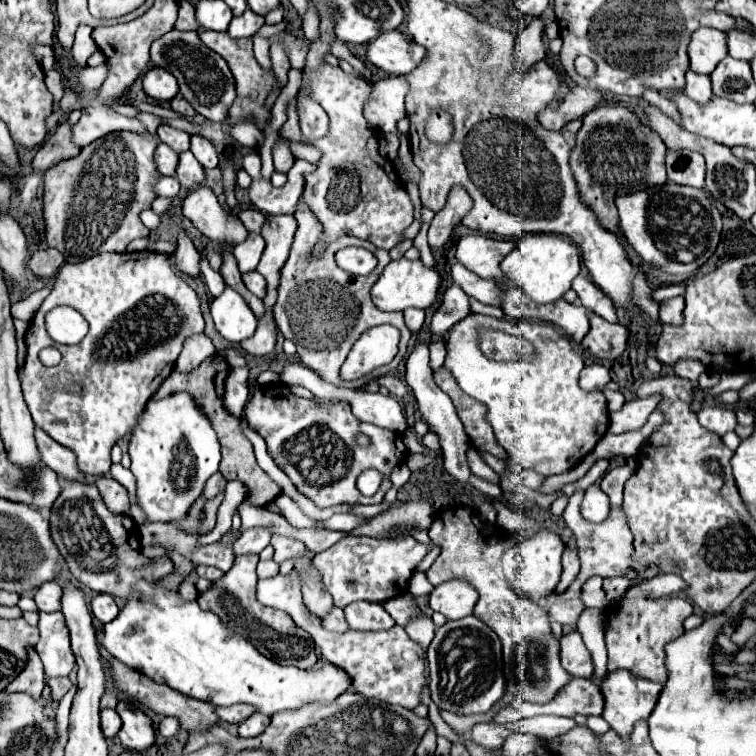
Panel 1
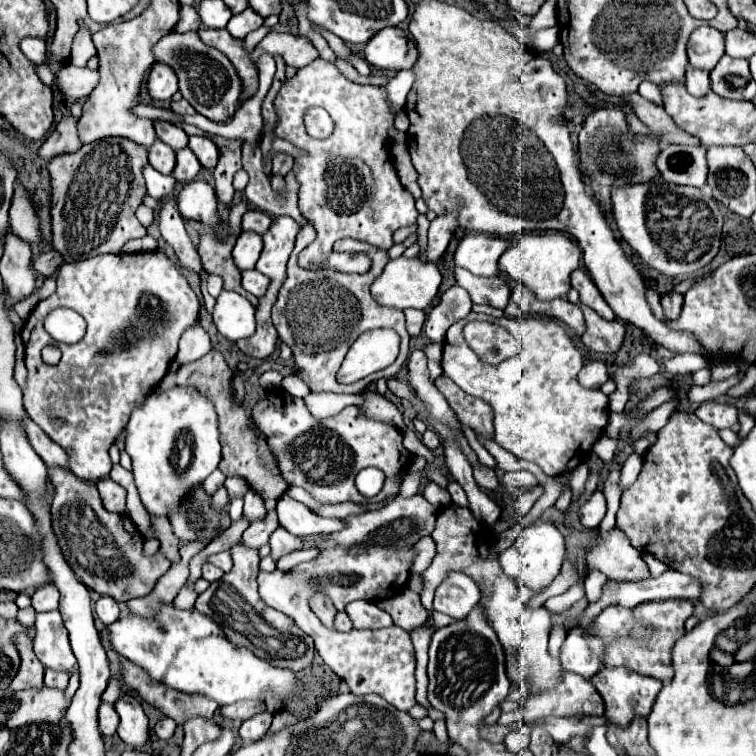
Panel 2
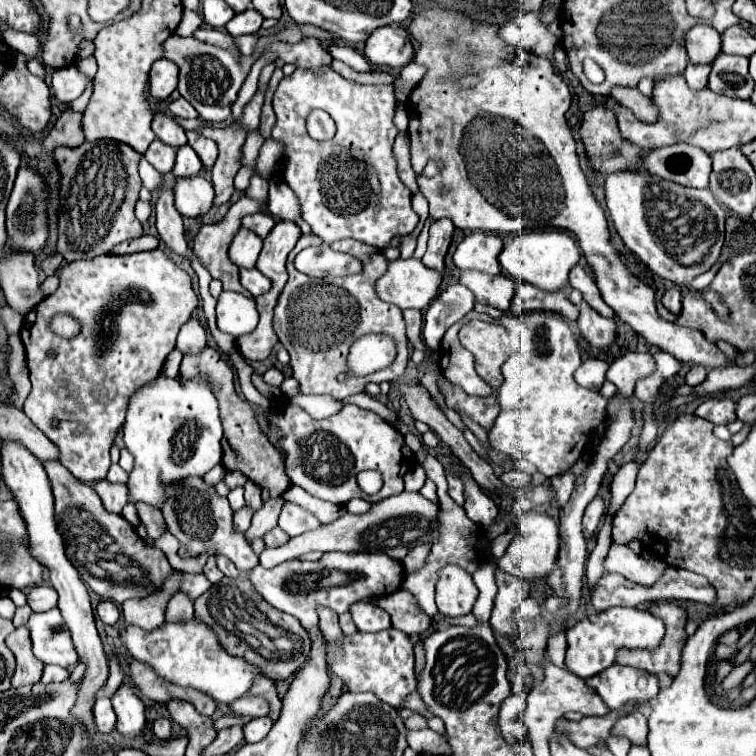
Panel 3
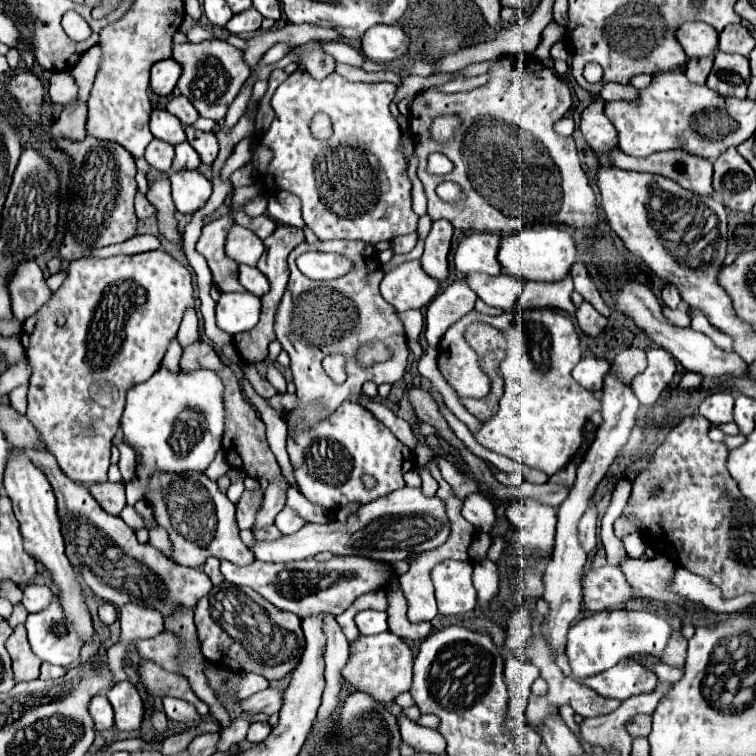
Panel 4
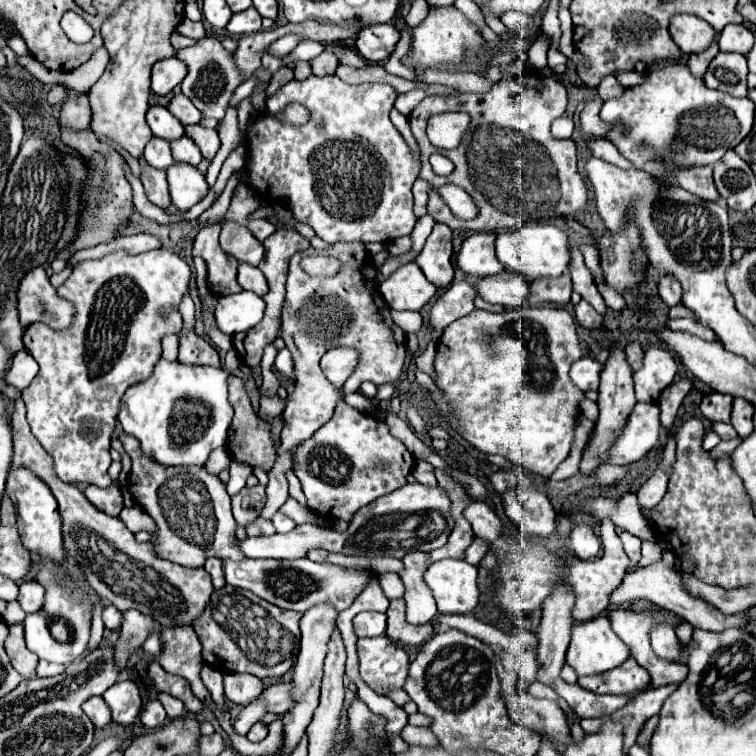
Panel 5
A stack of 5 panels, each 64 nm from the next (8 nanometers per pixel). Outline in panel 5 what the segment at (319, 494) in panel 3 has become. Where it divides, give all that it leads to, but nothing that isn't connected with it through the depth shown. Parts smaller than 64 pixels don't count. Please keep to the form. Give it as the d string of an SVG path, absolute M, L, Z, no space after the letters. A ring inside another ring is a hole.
M340 400L336 406L334 416L330 422L326 422L322 428L318 428L312 438L304 440L304 444L296 446L296 452L292 452L292 468L302 484L302 492L308 500L308 506L322 518L342 518L346 522L352 520L354 512L362 508L364 504L370 504L372 500L398 490L406 484L406 476L412 472L416 460L406 450L406 446L394 438L384 424L384 420L370 416L368 412L356 412L350 404Z

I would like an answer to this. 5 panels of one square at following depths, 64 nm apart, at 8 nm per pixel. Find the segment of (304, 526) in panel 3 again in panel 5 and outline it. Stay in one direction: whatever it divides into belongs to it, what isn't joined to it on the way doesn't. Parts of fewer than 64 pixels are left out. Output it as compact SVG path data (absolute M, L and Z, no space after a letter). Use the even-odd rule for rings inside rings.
M278 512L274 518L272 518L274 526L276 526L276 532L290 532L292 528L296 528L296 522L292 518L288 518L286 514Z

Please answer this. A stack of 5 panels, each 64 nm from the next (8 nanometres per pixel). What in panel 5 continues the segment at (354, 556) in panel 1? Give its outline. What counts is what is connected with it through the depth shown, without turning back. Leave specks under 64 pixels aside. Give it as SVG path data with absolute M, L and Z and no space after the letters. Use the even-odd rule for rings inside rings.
M248 558L242 562L224 560L224 576L230 586L246 588L282 610L294 610L304 614L308 608L320 602L334 604L338 612L348 608L354 602L354 598L366 588L372 574L364 568L344 568L330 562L320 564L308 558L298 558L298 560L250 560Z

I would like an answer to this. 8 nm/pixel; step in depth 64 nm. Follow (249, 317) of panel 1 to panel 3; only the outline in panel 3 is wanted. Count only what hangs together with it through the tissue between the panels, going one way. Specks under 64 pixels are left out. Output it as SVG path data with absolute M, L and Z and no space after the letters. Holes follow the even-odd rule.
M222 292L216 306L218 328L234 338L250 334L258 324L258 310L252 298L236 292Z

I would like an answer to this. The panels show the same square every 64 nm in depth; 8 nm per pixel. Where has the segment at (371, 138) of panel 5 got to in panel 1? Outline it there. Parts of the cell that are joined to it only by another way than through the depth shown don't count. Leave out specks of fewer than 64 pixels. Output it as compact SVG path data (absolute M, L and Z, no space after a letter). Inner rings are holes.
M324 64L310 74L312 98L330 116L328 136L314 146L322 150L318 168L306 174L302 200L324 224L328 240L336 240L344 234L370 240L378 248L390 250L404 240L404 230L414 220L414 210L408 192L398 182L398 174L390 160L378 152L378 132L364 118L364 104L372 92L372 86L354 74L346 74L338 66ZM292 100L288 106L288 120L286 124L280 128L280 134L292 142L302 142L302 134L300 134L300 126L298 126L298 114L296 114L296 102Z

